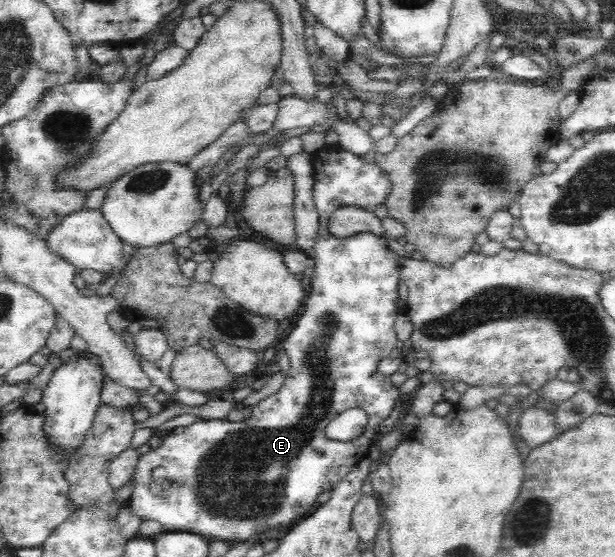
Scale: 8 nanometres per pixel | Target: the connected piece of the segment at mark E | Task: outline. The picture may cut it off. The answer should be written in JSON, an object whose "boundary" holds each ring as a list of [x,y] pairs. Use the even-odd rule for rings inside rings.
{"boundary":[[[320,149],[312,155],[312,160],[316,179],[313,202],[320,218],[320,229],[318,243],[310,256],[315,274],[310,279],[311,287],[307,288],[304,313],[284,340],[290,369],[276,393],[249,406],[248,418],[236,422],[226,418],[200,418],[192,425],[170,429],[158,447],[138,457],[132,475],[132,492],[125,505],[142,521],[158,521],[164,532],[190,532],[224,541],[246,541],[252,535],[294,525],[302,515],[314,509],[312,506],[318,495],[336,487],[354,463],[368,456],[372,446],[370,437],[401,403],[398,388],[379,373],[380,361],[388,359],[397,348],[395,319],[399,315],[401,259],[388,247],[385,239],[372,232],[338,238],[328,230],[328,218],[343,205],[357,205],[374,212],[383,204],[390,191],[388,176],[380,168],[364,162],[359,155],[342,149]],[[352,408],[366,412],[367,424],[362,435],[349,442],[331,440],[325,434],[325,427],[340,413]],[[168,463],[182,469],[182,483],[174,481],[164,495],[156,495],[150,489],[152,473]]]}

